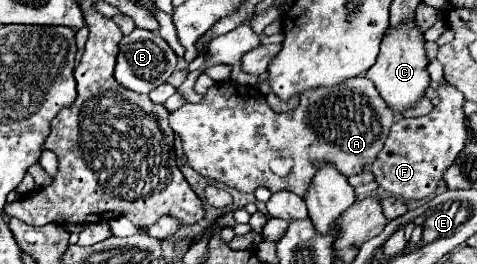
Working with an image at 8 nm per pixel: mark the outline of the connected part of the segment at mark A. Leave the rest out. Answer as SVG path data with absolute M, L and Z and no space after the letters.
M356 76L356 80L346 80L344 84L332 88L316 88L316 92L304 92L300 96L300 106L294 112L276 114L266 104L264 94L250 90L234 80L216 82L204 96L202 102L182 106L170 114L170 128L180 136L188 164L196 168L206 178L224 182L242 192L254 192L258 186L268 186L272 192L292 190L304 196L312 176L312 162L332 162L344 176L354 176L364 172L384 148L384 142L394 124L394 114L384 106L380 92L366 76Z

